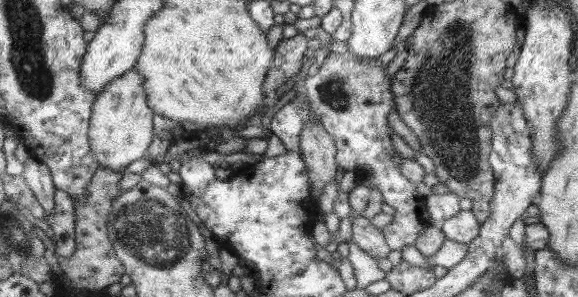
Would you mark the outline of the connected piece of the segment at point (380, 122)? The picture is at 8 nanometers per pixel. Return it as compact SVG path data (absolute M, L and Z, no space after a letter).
M346 50L342 53L329 53L324 62L318 68L313 68L303 81L310 110L336 142L338 166L344 171L352 170L356 173L359 177L357 182L361 183L367 179L370 182L369 188L377 188L380 191L382 203L393 208L391 223L381 230L389 250L400 251L403 246L412 246L418 234L425 230L430 222L415 184L406 180L401 172L402 158L396 153L388 134L390 127L386 122L386 115L390 110L396 109L397 104L390 90L391 79L386 76L386 68L381 66L378 60L362 60L361 57L354 56L352 52Z

